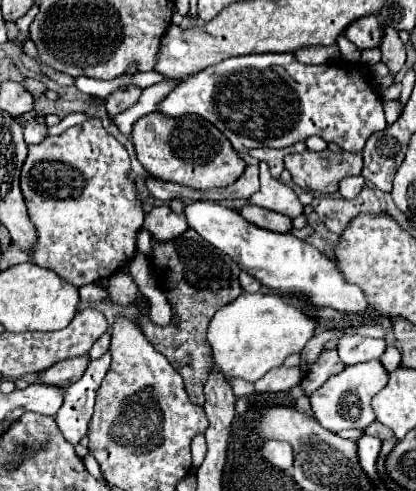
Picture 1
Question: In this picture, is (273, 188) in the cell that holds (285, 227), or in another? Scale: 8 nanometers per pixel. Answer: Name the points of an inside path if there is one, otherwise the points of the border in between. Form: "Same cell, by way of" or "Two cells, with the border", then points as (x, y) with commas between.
Two cells, with the border (248, 202), (257, 207), (287, 215), (292, 220)

